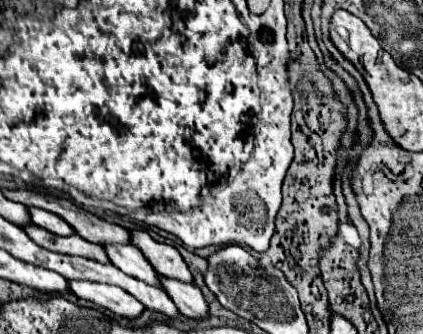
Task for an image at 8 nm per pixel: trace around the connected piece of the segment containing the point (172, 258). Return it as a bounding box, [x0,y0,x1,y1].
[130,229,194,283]

